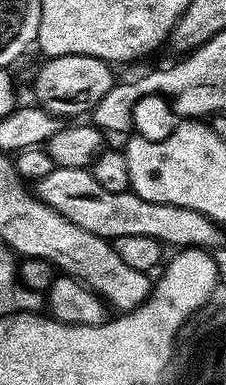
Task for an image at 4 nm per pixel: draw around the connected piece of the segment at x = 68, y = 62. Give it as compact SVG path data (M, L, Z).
M58 56L41 61L40 71L36 74L36 83L32 90L36 93L35 105L50 112L61 120L80 120L83 114L91 115L97 109L96 105L107 99L112 91L114 77L113 67L101 58L94 56Z

